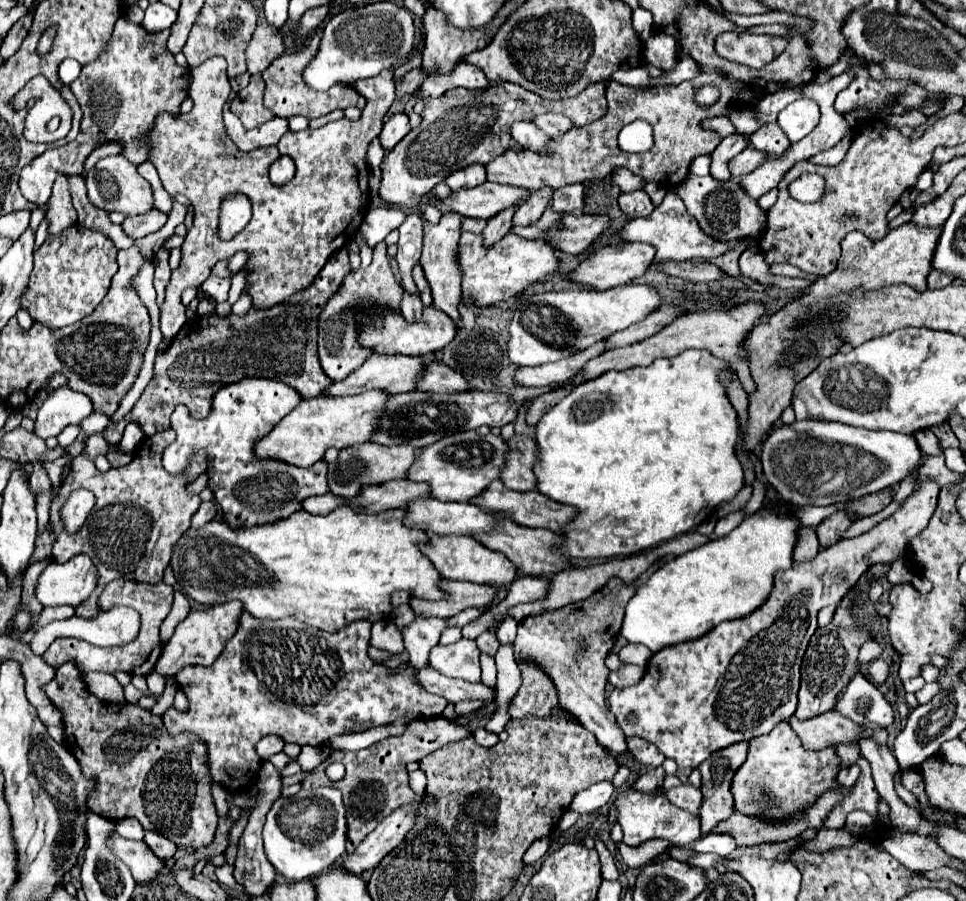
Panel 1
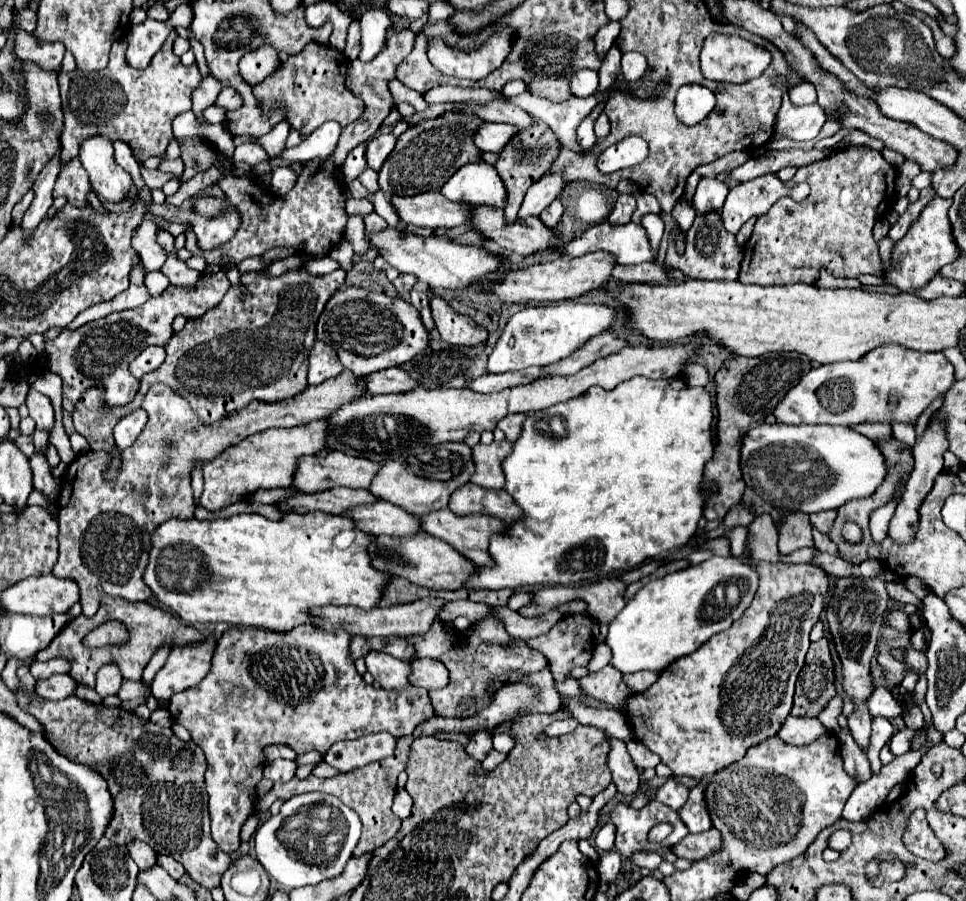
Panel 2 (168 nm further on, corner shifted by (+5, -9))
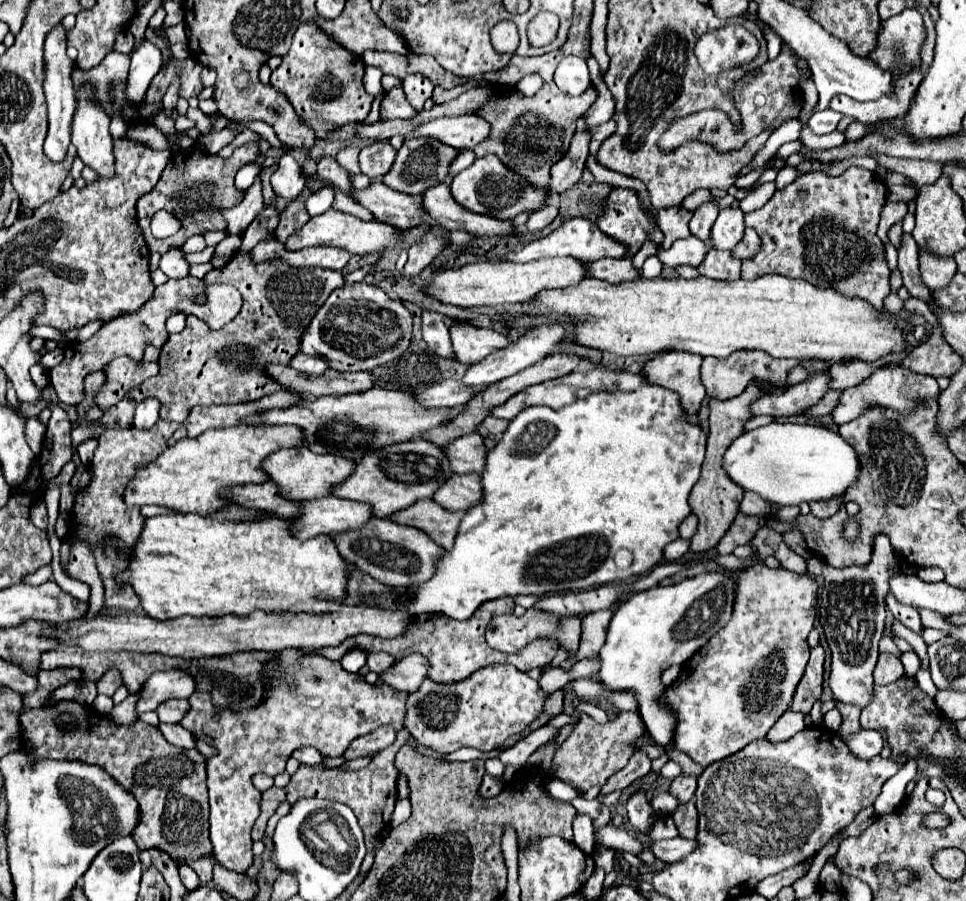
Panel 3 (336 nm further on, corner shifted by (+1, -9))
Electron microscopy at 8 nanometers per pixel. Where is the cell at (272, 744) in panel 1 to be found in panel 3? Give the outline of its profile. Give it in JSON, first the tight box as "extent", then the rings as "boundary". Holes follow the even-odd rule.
{"extent":[293,748,323,764],"boundary":[[[297,748],[293,752],[293,758],[297,758],[301,764],[319,764],[323,756],[315,748]]]}

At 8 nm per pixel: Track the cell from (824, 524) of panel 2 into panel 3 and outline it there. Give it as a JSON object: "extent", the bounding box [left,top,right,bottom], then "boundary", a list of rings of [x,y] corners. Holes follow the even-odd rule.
{"extent":[811,498,843,518],"boundary":[[[831,498],[831,500],[821,500],[821,502],[811,502],[811,514],[815,518],[831,518],[843,504],[843,498]]]}

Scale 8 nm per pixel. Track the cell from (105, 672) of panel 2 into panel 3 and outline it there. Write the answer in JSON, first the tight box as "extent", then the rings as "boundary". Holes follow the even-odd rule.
{"extent":[97,670,121,696],"boundary":[[[107,670],[97,682],[99,694],[105,694],[105,696],[113,696],[119,686],[121,686],[121,674],[117,674],[117,670]]]}

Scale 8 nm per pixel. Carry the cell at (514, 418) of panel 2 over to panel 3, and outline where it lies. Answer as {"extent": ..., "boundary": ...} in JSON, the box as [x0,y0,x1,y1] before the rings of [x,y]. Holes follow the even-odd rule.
{"extent":[479,416,509,436],"boundary":[[[489,416],[489,418],[485,418],[485,420],[481,422],[479,432],[481,432],[483,436],[487,436],[487,434],[495,434],[495,436],[499,436],[499,434],[503,434],[503,432],[507,430],[507,426],[509,426],[507,420],[501,420],[501,418],[493,418],[493,416]]]}

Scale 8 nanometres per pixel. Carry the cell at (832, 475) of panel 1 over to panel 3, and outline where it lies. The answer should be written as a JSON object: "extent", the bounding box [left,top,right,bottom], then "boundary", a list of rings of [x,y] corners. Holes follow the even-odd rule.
{"extent":[723,422,861,506],"boundary":[[[771,422],[741,434],[727,448],[723,468],[741,488],[779,506],[799,506],[803,502],[843,496],[857,484],[861,460],[853,446],[835,430],[795,422]]]}

